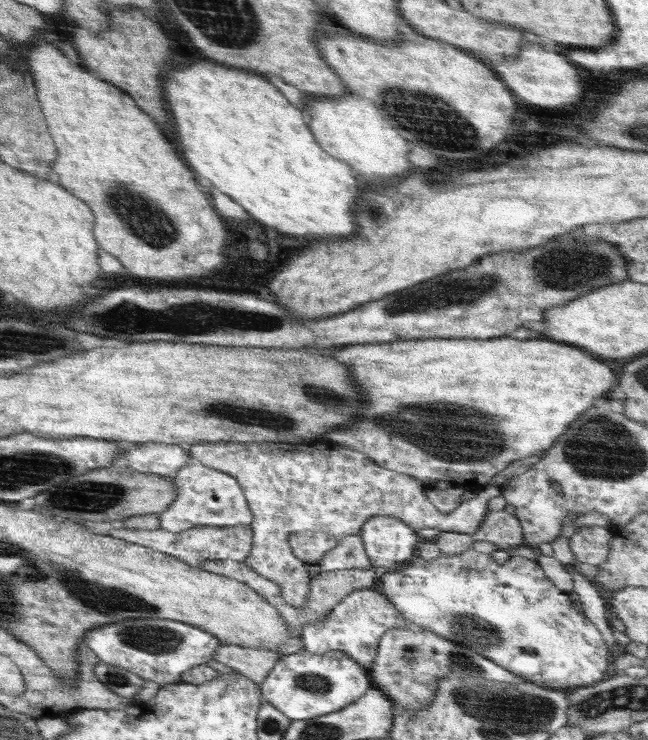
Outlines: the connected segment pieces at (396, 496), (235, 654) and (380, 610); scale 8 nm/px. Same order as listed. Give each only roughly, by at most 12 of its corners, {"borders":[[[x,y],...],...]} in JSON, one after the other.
{"borders":[[[198,442],[253,514],[244,560],[304,607],[295,531],[337,539],[372,516],[474,534],[488,484],[452,512],[366,454],[330,444]],[[220,645],[215,660],[260,686],[281,660],[266,647]],[[356,589],[302,630],[305,649],[344,651],[370,674],[384,632],[408,627],[385,595]]]}

